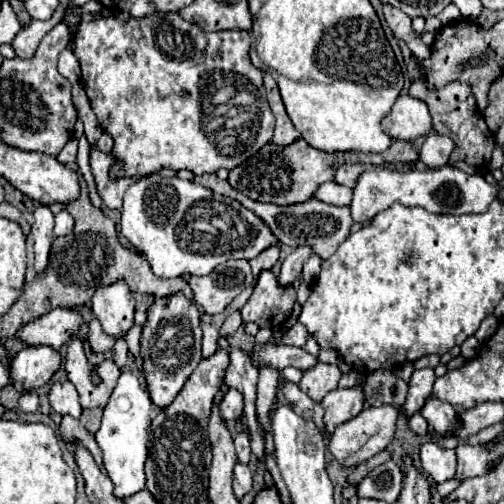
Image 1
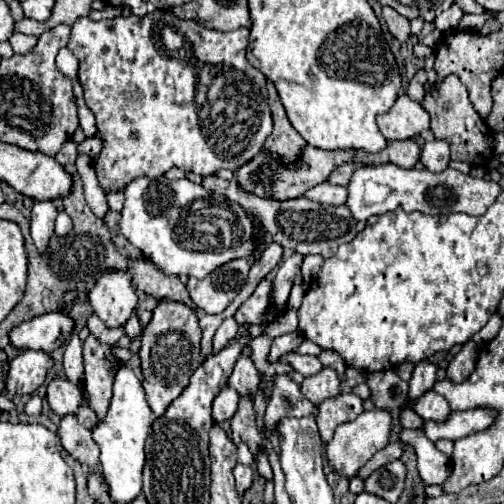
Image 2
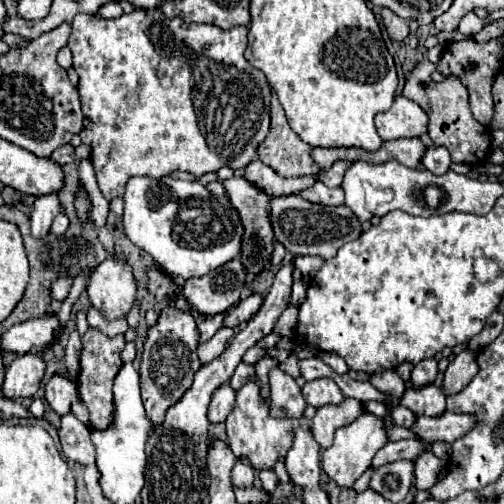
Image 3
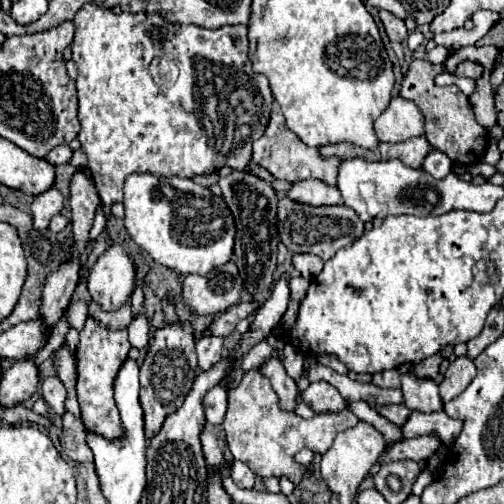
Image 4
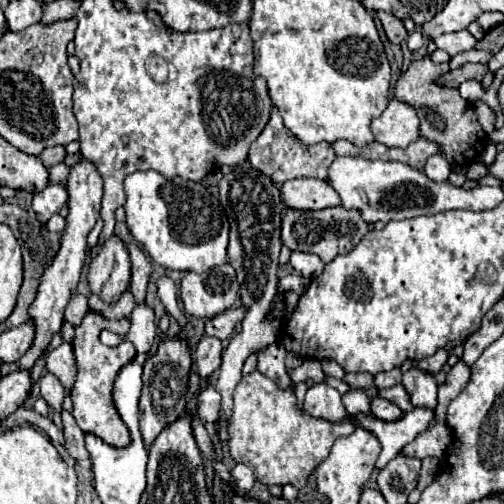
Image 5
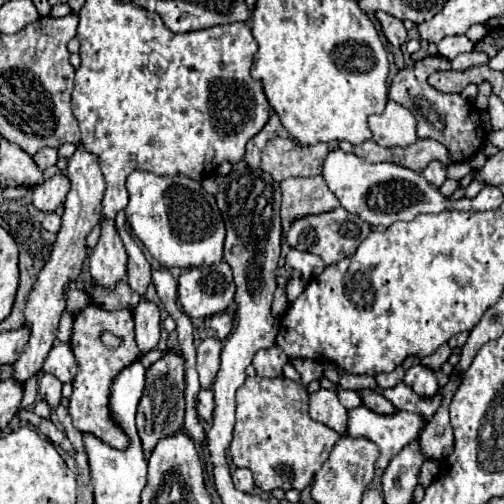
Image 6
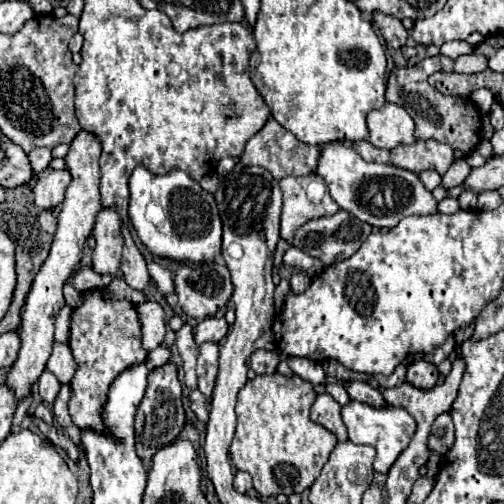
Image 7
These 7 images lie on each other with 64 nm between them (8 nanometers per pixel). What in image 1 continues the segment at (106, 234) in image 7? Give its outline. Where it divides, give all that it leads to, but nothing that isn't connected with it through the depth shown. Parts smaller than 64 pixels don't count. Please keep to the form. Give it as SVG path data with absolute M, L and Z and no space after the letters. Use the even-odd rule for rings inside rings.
M124 280L98 288L92 296L92 310L110 336L124 336L134 324L134 294Z

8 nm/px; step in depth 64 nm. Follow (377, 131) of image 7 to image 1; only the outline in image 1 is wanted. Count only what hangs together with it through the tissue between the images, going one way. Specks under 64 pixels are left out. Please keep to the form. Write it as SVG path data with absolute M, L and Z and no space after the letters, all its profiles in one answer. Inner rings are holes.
M402 94L390 114L382 120L382 128L392 140L412 142L432 130L428 106L422 100Z

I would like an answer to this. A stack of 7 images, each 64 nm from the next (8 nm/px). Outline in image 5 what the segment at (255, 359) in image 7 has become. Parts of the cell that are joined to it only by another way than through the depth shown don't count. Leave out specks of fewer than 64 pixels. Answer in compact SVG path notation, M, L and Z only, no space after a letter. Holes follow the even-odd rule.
M272 344L270 348L264 348L258 352L258 372L274 380L280 388L292 386L284 366L284 358L286 358L286 348L282 344Z

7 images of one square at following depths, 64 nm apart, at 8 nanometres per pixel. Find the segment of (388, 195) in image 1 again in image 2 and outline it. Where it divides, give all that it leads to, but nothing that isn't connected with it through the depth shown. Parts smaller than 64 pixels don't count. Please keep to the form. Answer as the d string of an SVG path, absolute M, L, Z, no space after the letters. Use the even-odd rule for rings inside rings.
M396 164L380 166L362 166L352 174L348 182L348 200L346 206L356 220L368 220L370 216L380 216L384 212L402 208L404 212L424 212L424 214L452 214L464 212L472 216L484 214L502 192L498 182L472 178L458 170L446 168L440 174L434 174L426 168L400 168Z

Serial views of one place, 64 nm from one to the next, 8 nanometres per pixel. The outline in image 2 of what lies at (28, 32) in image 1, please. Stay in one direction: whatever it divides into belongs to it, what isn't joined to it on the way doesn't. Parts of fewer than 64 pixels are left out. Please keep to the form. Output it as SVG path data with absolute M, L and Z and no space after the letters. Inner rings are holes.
M14 32L8 42L10 42L10 46L12 46L12 50L14 50L16 54L28 54L28 52L34 48L36 38L34 38L34 36L20 34L20 32Z

